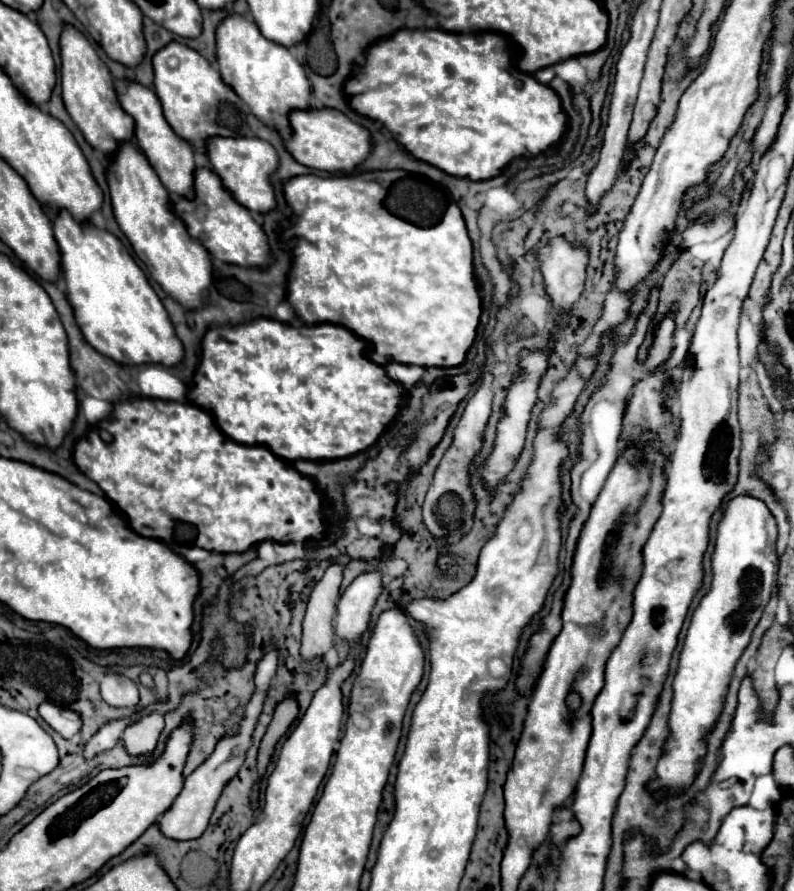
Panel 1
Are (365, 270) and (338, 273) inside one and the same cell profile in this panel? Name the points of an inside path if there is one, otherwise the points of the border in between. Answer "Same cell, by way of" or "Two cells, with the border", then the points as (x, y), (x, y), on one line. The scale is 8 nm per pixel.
Same cell, by way of (351, 270)

